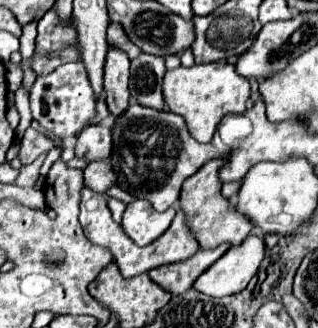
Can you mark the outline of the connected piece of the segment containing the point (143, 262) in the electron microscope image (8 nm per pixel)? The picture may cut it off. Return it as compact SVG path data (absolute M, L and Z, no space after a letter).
M89 188L83 190L81 194L81 214L79 214L79 222L83 226L83 232L85 236L101 246L101 248L107 248L111 250L121 274L125 278L131 278L131 276L139 276L143 272L149 272L153 270L155 266L165 266L165 264L173 264L173 262L183 262L187 258L191 258L199 246L197 246L197 240L191 236L191 232L187 230L187 224L183 220L183 214L177 212L177 216L173 218L171 226L167 228L165 234L161 234L151 246L137 246L129 240L129 236L123 232L123 228L111 218L111 212L107 208L107 196L105 194L95 194L91 192Z

